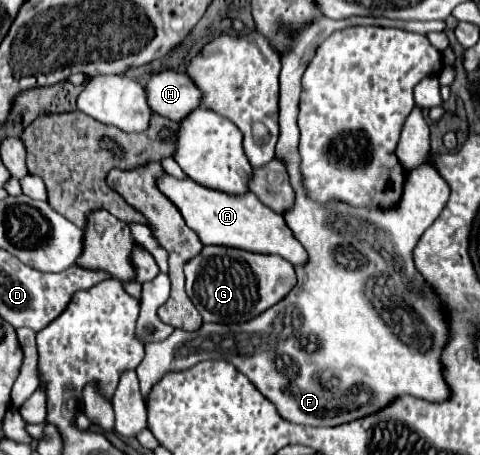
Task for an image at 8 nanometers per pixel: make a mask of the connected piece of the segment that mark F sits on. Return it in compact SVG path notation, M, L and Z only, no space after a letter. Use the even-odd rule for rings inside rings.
M349 17L341 21L333 19L315 19L311 21L303 31L299 31L293 37L293 43L287 51L281 53L281 73L279 73L279 143L275 151L275 159L283 161L289 173L289 183L295 191L293 205L283 211L283 219L287 227L293 231L295 239L305 247L307 251L307 263L295 265L297 273L297 285L289 291L285 299L281 299L275 307L269 307L261 315L257 315L251 321L245 321L241 325L223 325L223 323L203 323L193 333L175 329L171 333L171 325L165 325L157 317L159 305L169 297L169 275L159 273L153 281L143 283L141 291L141 311L137 319L137 337L141 343L145 343L145 357L135 371L125 371L121 375L119 387L111 399L115 409L115 431L123 437L135 437L141 429L147 429L147 413L145 413L145 401L153 383L159 381L161 375L169 371L187 369L199 361L207 359L223 359L233 363L241 373L245 373L251 383L277 405L277 411L283 419L299 425L321 425L321 427L333 427L341 423L349 423L351 419L359 419L363 415L375 413L383 409L387 403L391 403L397 395L413 395L425 401L443 401L445 399L445 381L441 377L441 363L439 355L447 343L447 319L441 311L441 299L433 293L433 289L423 281L423 277L415 271L411 253L423 231L439 217L443 211L447 199L449 199L449 187L443 181L443 177L431 167L421 165L409 171L409 177L405 181L405 197L395 209L379 209L379 207L351 207L341 201L329 201L329 203L317 203L307 195L307 189L303 187L303 175L301 175L301 155L299 155L299 127L297 127L297 113L299 113L299 95L301 95L301 77L307 69L307 63L315 55L315 49L321 41L325 41L333 31L345 29L351 25L375 25L377 17ZM377 273L395 273L407 277L409 283L409 305L419 315L421 323L425 325L429 337L427 339L415 339L411 345L403 343L397 335L391 335L391 329L385 325L385 321L379 317L371 301L365 297L363 287L367 277ZM307 341L313 341L317 345L315 351L307 353Z

